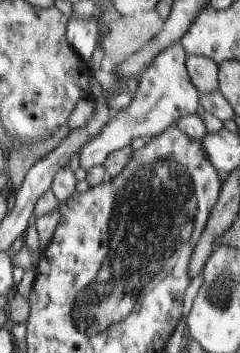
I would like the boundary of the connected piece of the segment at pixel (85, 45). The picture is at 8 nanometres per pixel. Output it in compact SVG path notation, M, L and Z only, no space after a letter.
M98 16L75 17L68 22L67 38L71 46L76 50L77 55L84 61L89 60L99 38Z

